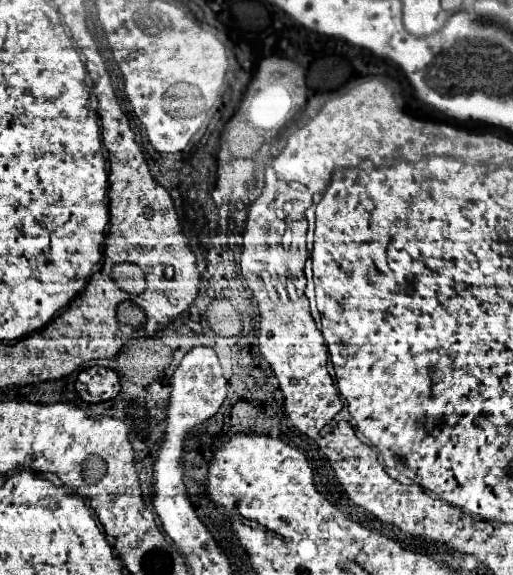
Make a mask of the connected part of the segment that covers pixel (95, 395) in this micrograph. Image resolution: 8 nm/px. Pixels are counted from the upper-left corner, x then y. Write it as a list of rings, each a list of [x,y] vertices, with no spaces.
[[[91,367],[79,373],[75,389],[83,397],[83,401],[101,403],[115,399],[121,391],[121,383],[115,371],[107,367]]]

